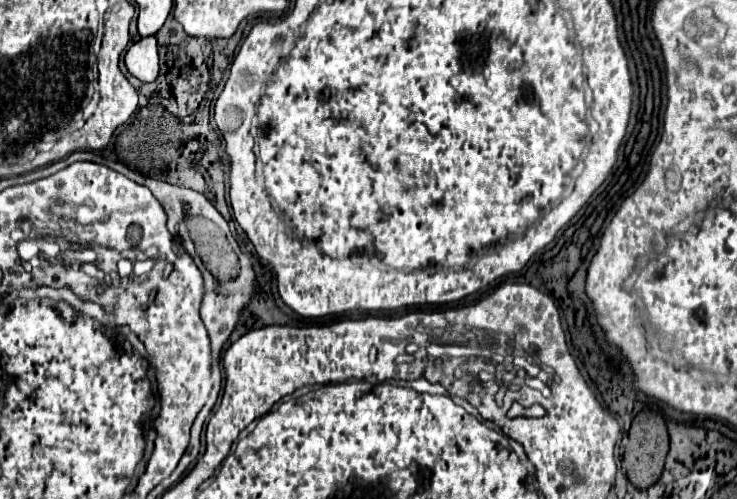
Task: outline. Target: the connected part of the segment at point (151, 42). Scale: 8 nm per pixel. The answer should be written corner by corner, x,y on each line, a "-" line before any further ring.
154,36
140,38
126,52
126,68
140,82
154,82
160,73
158,42

